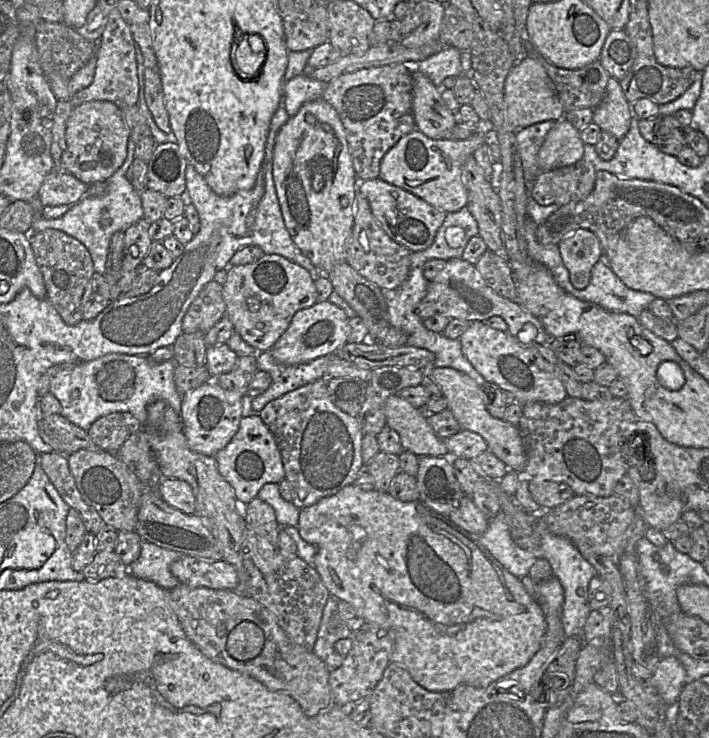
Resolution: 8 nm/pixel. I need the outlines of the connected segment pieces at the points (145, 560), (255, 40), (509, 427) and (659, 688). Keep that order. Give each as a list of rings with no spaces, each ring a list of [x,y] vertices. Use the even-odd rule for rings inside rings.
[[[143,541],[138,558],[129,566],[129,573],[171,590],[179,584],[179,581],[172,575],[170,566],[181,556],[185,555]]]
[[[245,35],[234,52],[235,69],[242,72],[241,77],[252,79],[257,76],[266,58],[266,45],[259,35]]]
[[[427,365],[422,370],[424,376],[430,377],[440,387],[447,399],[447,409],[452,412],[461,428],[479,434],[486,441],[488,450],[504,462],[509,470],[523,473],[526,454],[520,431],[516,426],[495,418],[488,412],[480,386],[467,374],[453,368]]]
[[[674,656],[661,658],[652,676],[652,687],[665,704],[676,702],[685,684],[686,670]]]

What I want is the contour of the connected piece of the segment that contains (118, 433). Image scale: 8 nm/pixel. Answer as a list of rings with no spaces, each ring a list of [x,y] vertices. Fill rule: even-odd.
[[[120,412],[100,417],[87,432],[100,450],[110,453],[117,453],[131,435]]]

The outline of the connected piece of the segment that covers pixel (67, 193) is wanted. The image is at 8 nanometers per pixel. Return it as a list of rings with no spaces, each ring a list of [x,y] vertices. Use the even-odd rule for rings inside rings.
[[[53,169],[46,176],[37,193],[38,199],[44,206],[43,217],[47,219],[60,218],[71,205],[85,197],[88,188],[88,184],[70,173]]]

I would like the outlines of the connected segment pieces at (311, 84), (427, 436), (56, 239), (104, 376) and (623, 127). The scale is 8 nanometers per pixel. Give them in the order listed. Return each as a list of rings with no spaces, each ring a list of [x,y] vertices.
[[[300,74],[284,83],[285,108],[290,117],[297,114],[301,106],[322,98],[327,83],[316,80],[308,74]]]
[[[398,395],[387,398],[385,417],[386,425],[398,433],[405,450],[418,457],[450,457],[444,439],[434,433],[421,410]]]
[[[56,229],[31,232],[29,242],[43,275],[46,298],[67,325],[78,324],[83,320],[82,297],[89,280],[95,273],[90,252],[79,240]]]
[[[109,362],[97,372],[96,383],[104,400],[126,400],[134,391],[134,370],[128,363]]]
[[[610,77],[602,101],[593,109],[593,122],[599,126],[601,131],[611,133],[620,141],[627,134],[631,119],[631,104],[626,100],[619,81]]]

